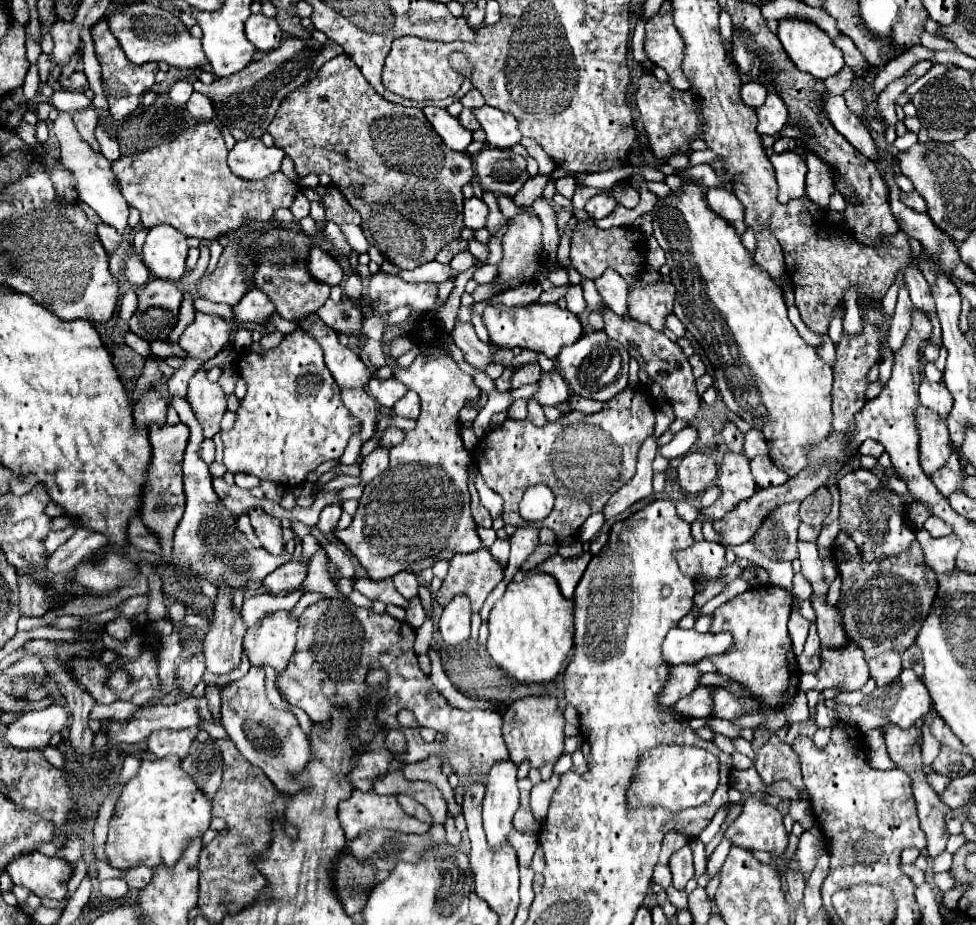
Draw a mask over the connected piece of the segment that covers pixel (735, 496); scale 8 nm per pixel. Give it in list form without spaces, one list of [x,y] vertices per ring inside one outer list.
[[[732,451],[724,453],[714,481],[714,485],[722,489],[722,495],[712,507],[706,509],[708,519],[722,519],[722,515],[726,515],[734,505],[756,493],[756,483],[752,481],[748,465],[750,459],[746,455]]]

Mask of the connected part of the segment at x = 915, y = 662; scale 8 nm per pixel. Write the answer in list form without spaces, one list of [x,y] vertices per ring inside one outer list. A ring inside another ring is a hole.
[[[912,645],[904,655],[902,655],[902,667],[912,669],[918,677],[922,675],[922,655],[916,645]]]

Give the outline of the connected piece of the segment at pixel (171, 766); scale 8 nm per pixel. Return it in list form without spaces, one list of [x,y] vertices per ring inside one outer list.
[[[170,755],[156,761],[142,761],[138,773],[128,779],[114,805],[104,855],[110,867],[130,869],[146,865],[174,865],[188,841],[210,827],[210,801],[182,771],[180,759]]]

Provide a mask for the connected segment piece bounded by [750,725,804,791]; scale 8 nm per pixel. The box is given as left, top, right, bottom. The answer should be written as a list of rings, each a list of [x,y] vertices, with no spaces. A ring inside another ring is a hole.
[[[760,725],[754,729],[754,739],[750,743],[756,753],[754,769],[766,787],[778,779],[788,779],[796,789],[804,791],[800,761],[786,741],[780,741],[774,731],[770,731],[766,725]]]

